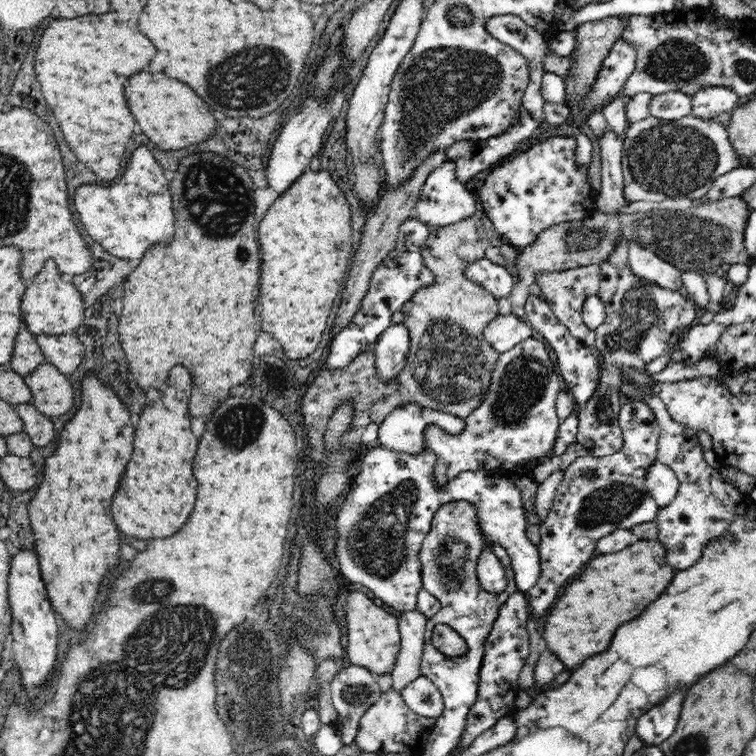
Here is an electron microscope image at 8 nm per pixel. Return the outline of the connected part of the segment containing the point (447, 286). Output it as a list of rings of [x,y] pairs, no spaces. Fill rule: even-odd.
[[[479,218],[455,222],[442,229],[431,230],[421,251],[424,265],[436,276],[434,284],[420,288],[401,308],[404,313],[403,325],[408,329],[410,348],[406,367],[399,374],[397,392],[393,398],[377,400],[370,407],[370,416],[374,424],[380,424],[397,406],[416,403],[435,411],[447,412],[465,419],[485,398],[491,381],[491,372],[498,366],[500,354],[483,339],[486,325],[499,313],[498,301],[482,286],[471,282],[464,272],[471,262],[485,258],[490,248],[486,230]]]

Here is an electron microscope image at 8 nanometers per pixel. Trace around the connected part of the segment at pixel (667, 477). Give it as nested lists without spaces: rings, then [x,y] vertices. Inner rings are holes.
[[[657,460],[646,470],[647,491],[660,509],[672,503],[677,496],[679,483],[676,473]]]

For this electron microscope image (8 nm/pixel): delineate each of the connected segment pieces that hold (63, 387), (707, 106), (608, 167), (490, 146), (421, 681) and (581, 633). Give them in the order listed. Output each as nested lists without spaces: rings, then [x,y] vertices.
[[[44,362],[23,379],[33,396],[30,403],[38,412],[57,417],[74,406],[74,390],[69,377],[55,366]]]
[[[723,86],[704,87],[691,96],[694,116],[700,119],[715,119],[720,112],[732,112],[738,104],[738,95]]]
[[[610,125],[599,136],[597,144],[601,150],[601,187],[595,198],[595,212],[614,214],[618,216],[618,213],[622,213],[622,208],[630,204],[624,198],[624,179],[621,167],[621,156],[623,149],[623,140]]]
[[[523,106],[519,108],[519,112],[516,122],[505,133],[471,142],[470,153],[455,161],[455,171],[460,182],[465,184],[479,172],[489,171],[502,160],[510,158],[520,143],[539,127],[538,121],[528,115]]]
[[[421,674],[401,690],[401,698],[410,711],[424,718],[438,719],[444,712],[444,700],[437,686]]]
[[[640,540],[634,544],[614,552],[614,554],[602,554],[594,560],[590,560],[592,566],[586,564],[582,574],[564,590],[564,596],[548,610],[546,614],[546,624],[542,630],[542,637],[546,643],[546,649],[550,649],[558,659],[564,663],[567,669],[575,669],[581,665],[584,660],[594,654],[604,652],[610,646],[610,640],[614,638],[614,632],[618,626],[634,620],[648,604],[652,604],[670,584],[672,572],[677,574],[677,570],[672,570],[668,563],[664,564],[666,556],[666,547],[664,543],[658,540]]]

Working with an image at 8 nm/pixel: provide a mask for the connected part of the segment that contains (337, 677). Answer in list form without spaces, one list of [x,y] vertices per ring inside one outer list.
[[[344,665],[333,676],[331,696],[341,720],[342,742],[351,744],[358,734],[360,719],[381,698],[376,676],[360,665]]]

